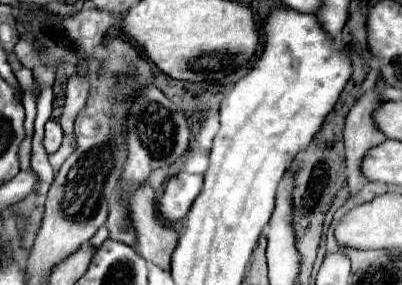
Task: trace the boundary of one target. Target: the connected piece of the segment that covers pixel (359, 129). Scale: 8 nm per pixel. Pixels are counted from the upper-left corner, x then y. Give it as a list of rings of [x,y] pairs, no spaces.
[[[374,91],[364,93],[364,97],[350,109],[344,123],[344,145],[346,145],[346,167],[348,167],[348,187],[356,193],[358,183],[366,181],[360,173],[360,161],[364,153],[386,141],[384,133],[376,129],[372,121],[372,111],[380,103]]]

